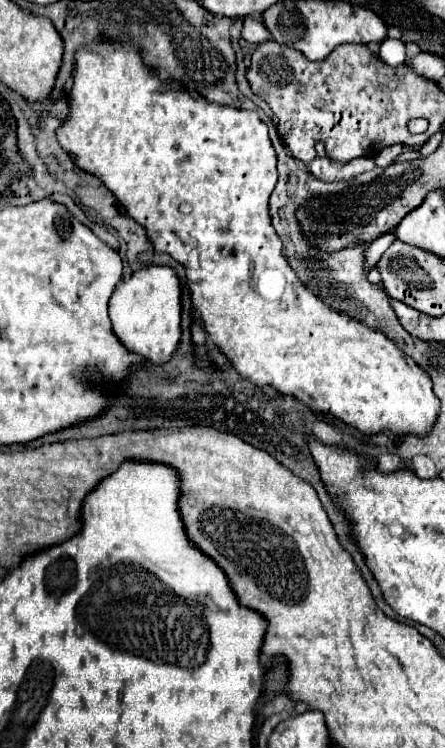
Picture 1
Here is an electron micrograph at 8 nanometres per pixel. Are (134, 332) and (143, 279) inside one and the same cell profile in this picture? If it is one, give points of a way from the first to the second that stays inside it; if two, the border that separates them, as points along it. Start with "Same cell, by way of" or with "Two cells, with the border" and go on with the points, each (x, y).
Same cell, by way of (130, 335)

